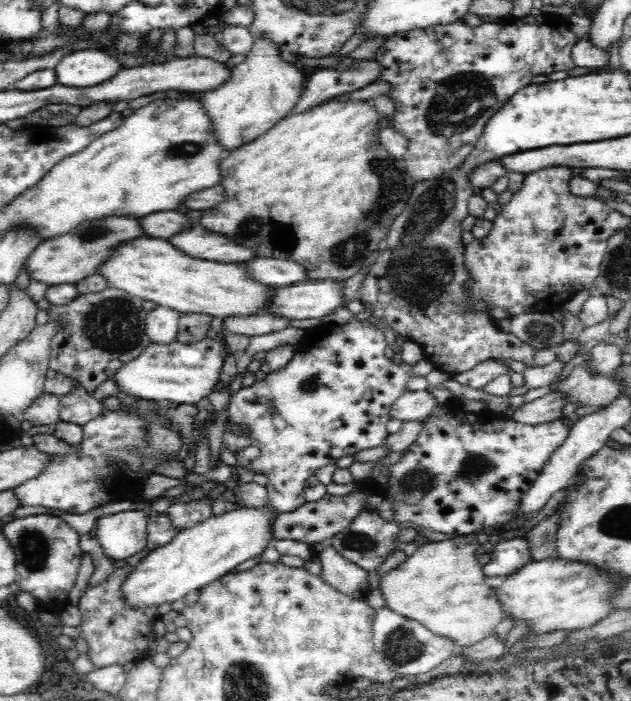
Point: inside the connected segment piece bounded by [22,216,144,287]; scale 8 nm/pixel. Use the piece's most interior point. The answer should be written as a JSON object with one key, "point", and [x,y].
{"point":[71,257]}

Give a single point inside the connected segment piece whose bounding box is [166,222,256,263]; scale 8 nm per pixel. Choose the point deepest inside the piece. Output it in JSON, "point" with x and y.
{"point":[194,240]}

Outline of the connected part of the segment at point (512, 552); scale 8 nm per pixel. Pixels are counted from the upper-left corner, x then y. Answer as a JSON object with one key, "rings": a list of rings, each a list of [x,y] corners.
{"rings":[[[522,536],[501,539],[493,546],[488,563],[482,568],[486,577],[492,577],[495,581],[516,572],[530,561],[528,542]]]}

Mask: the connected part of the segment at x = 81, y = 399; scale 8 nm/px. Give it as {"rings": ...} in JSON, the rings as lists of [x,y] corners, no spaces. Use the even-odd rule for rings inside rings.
{"rings":[[[80,383],[72,394],[59,396],[60,420],[62,422],[72,422],[82,426],[100,416],[101,410],[95,398]]]}

